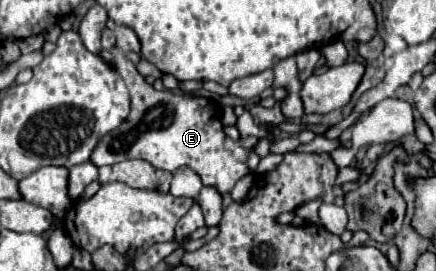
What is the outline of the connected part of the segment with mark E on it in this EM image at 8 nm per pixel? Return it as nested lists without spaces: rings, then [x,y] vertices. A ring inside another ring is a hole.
[[[123,55],[117,59],[117,69],[131,93],[131,113],[121,127],[101,137],[91,155],[95,165],[101,167],[125,159],[145,159],[153,167],[165,171],[191,167],[203,179],[205,187],[215,187],[221,195],[229,193],[233,185],[247,175],[247,165],[237,161],[223,143],[225,133],[215,101],[201,95],[173,93],[169,89],[157,91]]]

